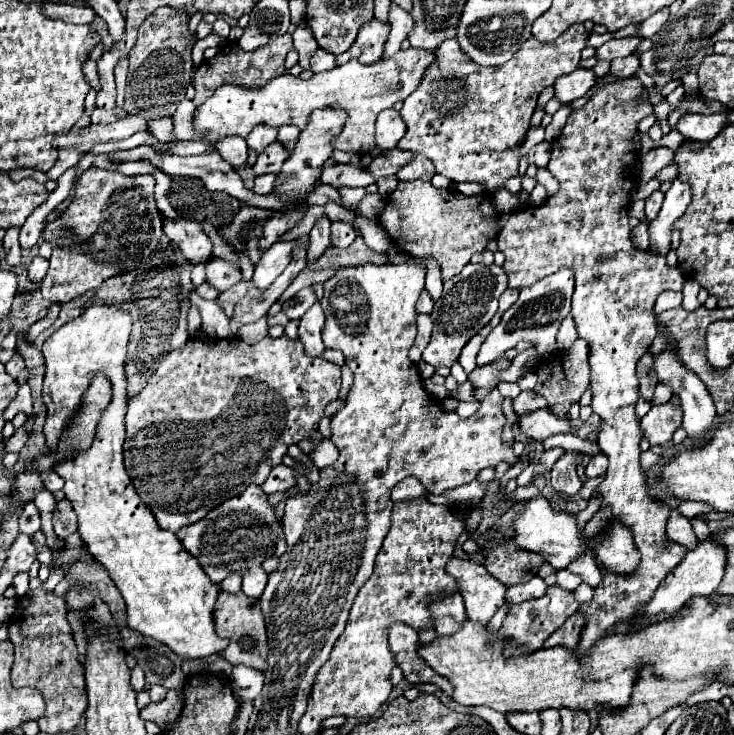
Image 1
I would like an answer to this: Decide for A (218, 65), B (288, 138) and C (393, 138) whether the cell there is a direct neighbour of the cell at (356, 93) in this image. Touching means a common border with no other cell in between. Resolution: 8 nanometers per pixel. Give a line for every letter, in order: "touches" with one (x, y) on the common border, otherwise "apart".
A: touches (240, 86)
B: touches (290, 124)
C: touches (376, 122)

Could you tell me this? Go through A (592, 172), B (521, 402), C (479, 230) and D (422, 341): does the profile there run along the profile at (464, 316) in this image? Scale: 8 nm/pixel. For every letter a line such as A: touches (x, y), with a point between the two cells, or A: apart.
A: touches (507, 276)
B: apart
C: touches (458, 273)
D: touches (430, 337)

